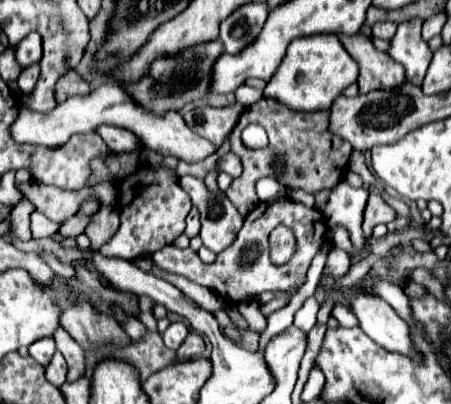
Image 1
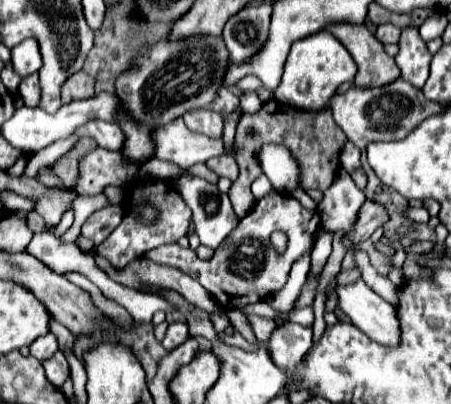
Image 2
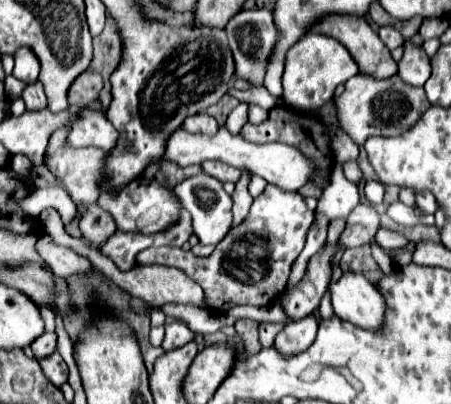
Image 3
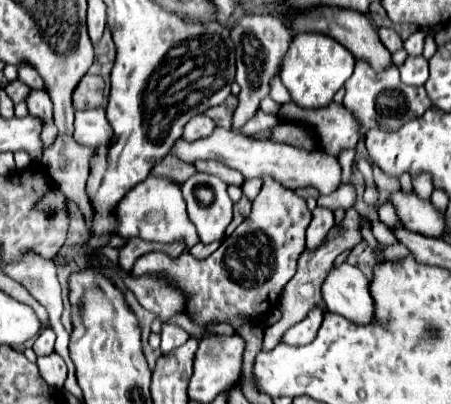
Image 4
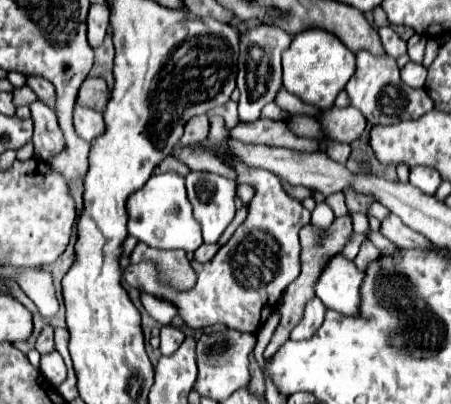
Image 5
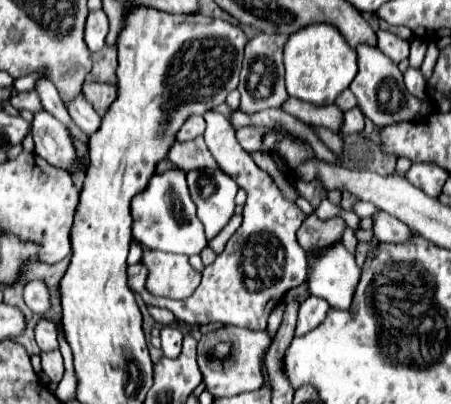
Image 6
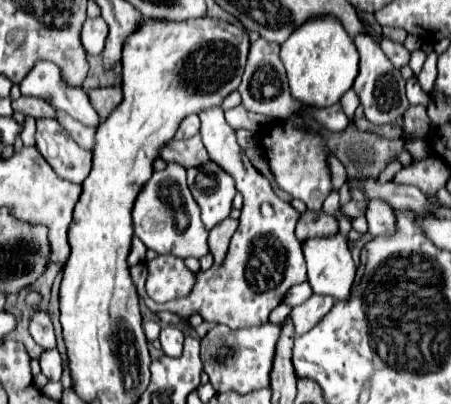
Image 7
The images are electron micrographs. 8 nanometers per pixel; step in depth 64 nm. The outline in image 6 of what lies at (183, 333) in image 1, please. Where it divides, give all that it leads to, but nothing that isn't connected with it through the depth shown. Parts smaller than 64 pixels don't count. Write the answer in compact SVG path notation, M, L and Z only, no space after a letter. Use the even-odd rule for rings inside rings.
M164 326L160 330L160 338L162 338L162 352L168 358L176 358L182 350L182 332L178 328L172 326Z

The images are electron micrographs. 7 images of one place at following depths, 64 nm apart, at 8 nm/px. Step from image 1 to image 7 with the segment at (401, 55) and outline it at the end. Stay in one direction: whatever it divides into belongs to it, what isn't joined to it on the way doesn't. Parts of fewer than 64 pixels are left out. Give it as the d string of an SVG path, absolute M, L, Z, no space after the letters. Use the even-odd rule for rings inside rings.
M412 78L412 80L406 82L406 96L408 96L408 102L410 104L422 104L422 102L428 102L430 100L430 96L426 96L422 92L420 84L416 82L416 78Z

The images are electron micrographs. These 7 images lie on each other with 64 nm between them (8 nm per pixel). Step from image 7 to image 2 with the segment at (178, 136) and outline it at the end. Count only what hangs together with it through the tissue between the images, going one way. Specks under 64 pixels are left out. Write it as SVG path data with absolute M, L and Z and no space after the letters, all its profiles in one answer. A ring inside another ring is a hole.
M190 110L184 114L184 122L192 132L206 134L210 138L220 138L224 130L224 118L212 110Z

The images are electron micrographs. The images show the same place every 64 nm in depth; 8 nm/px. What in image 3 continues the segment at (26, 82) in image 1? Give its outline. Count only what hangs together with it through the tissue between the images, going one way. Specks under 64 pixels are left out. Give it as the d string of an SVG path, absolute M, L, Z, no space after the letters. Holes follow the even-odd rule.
M34 82L34 84L28 84L24 94L22 94L24 102L26 102L26 108L32 110L32 112L38 112L38 110L46 110L46 96L44 96L44 88L40 82Z

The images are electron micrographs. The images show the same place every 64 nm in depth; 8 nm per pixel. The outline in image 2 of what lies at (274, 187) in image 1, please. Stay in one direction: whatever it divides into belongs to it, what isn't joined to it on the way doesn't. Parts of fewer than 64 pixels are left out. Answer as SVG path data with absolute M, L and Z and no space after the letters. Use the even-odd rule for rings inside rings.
M258 176L256 180L254 180L254 198L262 198L268 190L272 190L272 184L268 182L268 178L266 176Z

